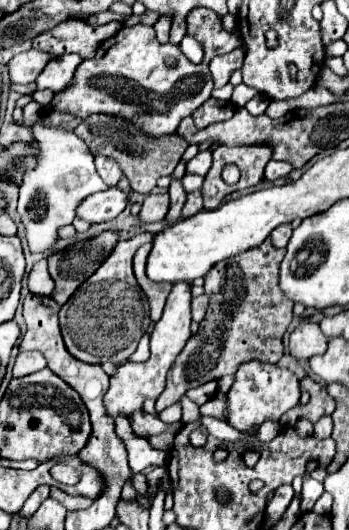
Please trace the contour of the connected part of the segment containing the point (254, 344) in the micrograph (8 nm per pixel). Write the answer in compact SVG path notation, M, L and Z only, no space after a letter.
M265 240L251 252L223 260L205 276L205 294L209 296L207 314L199 324L199 332L191 336L171 366L167 388L155 402L157 410L179 402L195 386L235 374L237 366L245 360L255 358L277 364L283 356L283 334L293 318L293 302L279 290L279 264L283 256L285 250L277 250L271 240Z

